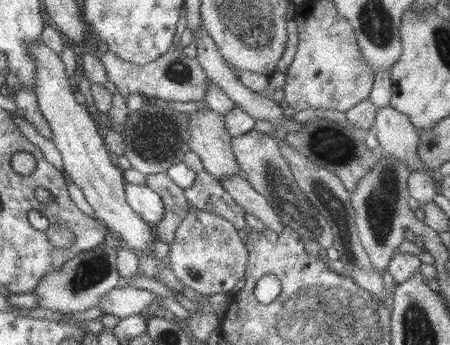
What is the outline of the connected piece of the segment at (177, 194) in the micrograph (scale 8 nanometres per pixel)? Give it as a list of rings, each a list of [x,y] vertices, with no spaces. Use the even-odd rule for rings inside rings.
[[[167,172],[145,176],[144,184],[159,194],[163,200],[165,213],[162,220],[154,226],[154,233],[158,240],[170,245],[173,243],[176,229],[188,214],[191,204],[185,197],[184,189],[176,185],[168,177]]]

